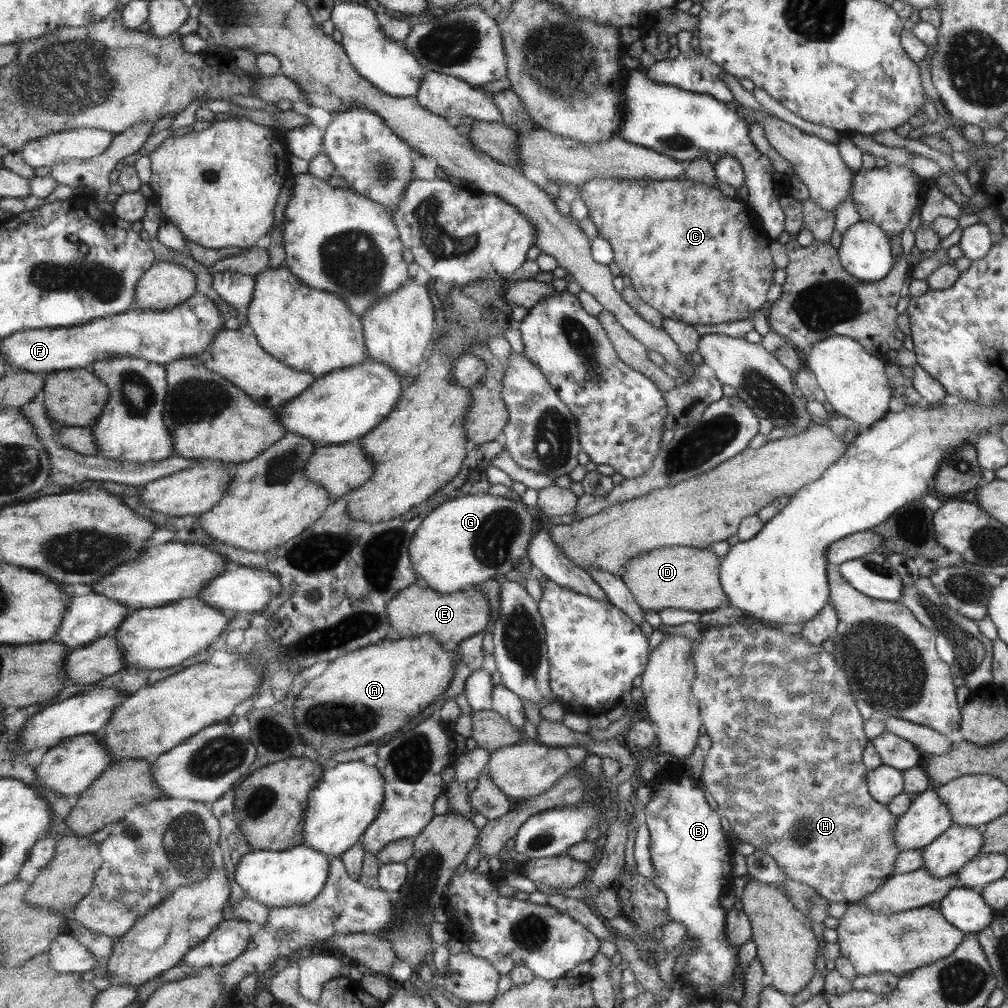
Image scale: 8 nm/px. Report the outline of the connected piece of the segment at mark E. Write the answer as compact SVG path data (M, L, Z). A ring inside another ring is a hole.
M417 581L399 591L386 605L387 621L391 625L388 639L431 635L447 651L455 650L462 640L477 634L489 622L489 601L477 585L454 593L438 593Z

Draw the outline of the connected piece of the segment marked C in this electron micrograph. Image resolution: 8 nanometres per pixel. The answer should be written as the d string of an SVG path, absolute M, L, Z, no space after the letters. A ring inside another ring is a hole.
M683 176L674 180L655 183L640 180L619 180L616 178L591 178L582 185L579 191L580 199L588 208L587 216L592 220L597 234L611 245L613 251L613 262L617 265L622 276L627 276L631 281L631 287L635 289L637 296L661 313L665 318L685 322L685 324L721 324L721 322L735 322L751 318L749 314L755 312L763 302L765 302L765 292L771 284L773 276L773 262L769 256L769 238L762 227L758 213L753 212L751 207L740 199L728 198L723 195L717 187L709 187L703 184L691 183Z

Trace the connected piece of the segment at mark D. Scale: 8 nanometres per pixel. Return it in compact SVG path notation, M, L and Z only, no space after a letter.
M661 547L629 558L623 564L621 580L644 611L658 613L663 609L677 608L701 614L728 605L726 593L719 584L720 566L721 558L706 548Z

